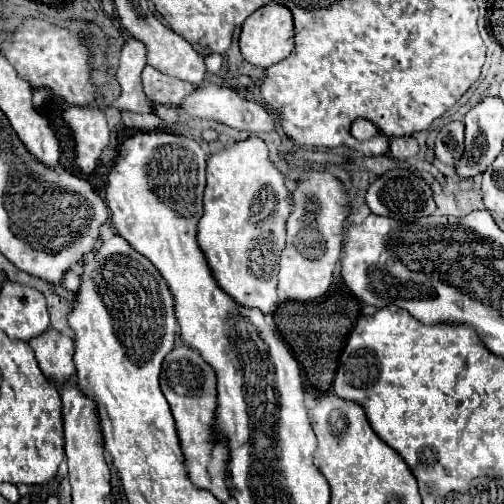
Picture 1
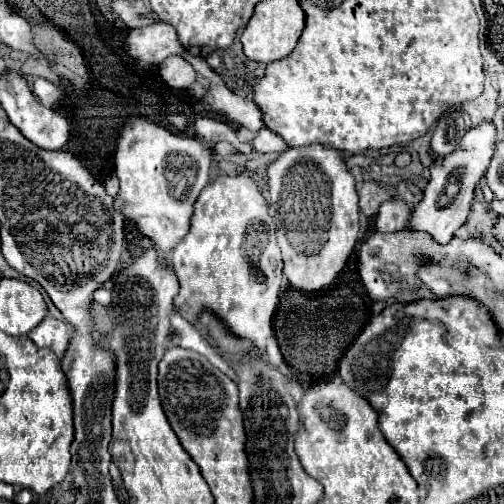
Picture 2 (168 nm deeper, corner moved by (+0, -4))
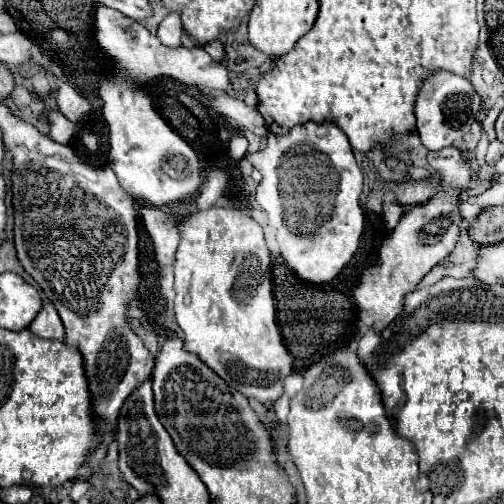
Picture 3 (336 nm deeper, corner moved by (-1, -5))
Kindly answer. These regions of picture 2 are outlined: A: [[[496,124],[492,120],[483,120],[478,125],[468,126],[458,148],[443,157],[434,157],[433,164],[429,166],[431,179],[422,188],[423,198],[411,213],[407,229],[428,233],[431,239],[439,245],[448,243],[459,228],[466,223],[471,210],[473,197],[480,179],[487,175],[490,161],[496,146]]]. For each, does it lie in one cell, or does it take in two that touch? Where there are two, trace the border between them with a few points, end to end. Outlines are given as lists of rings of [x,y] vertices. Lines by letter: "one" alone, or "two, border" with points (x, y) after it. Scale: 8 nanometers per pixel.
A: one

